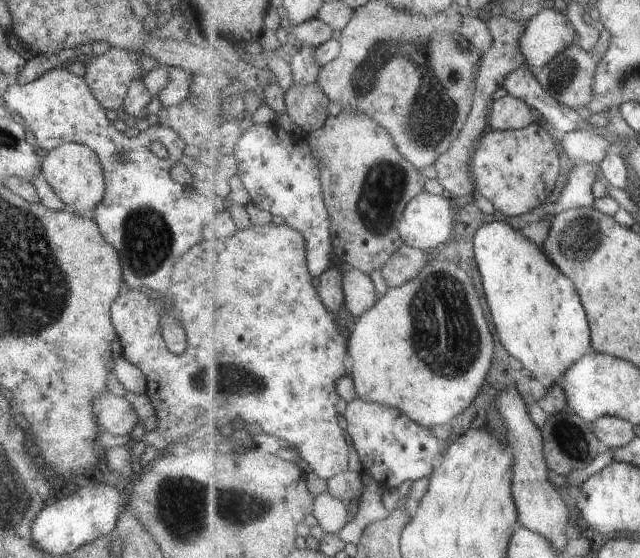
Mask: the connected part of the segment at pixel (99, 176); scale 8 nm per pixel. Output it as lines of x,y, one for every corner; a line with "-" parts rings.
81,142
63,143
50,150
41,161
42,175
63,204
80,216
87,212
92,214
94,208
101,202
106,189
103,167
98,156

